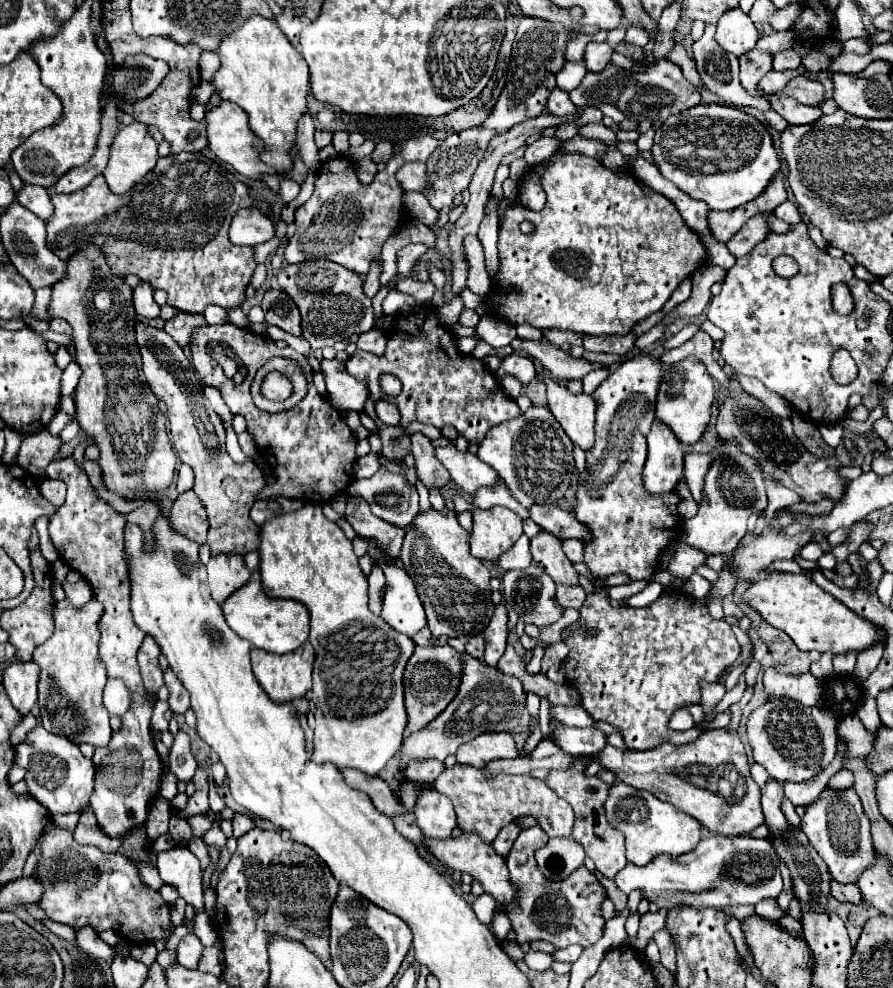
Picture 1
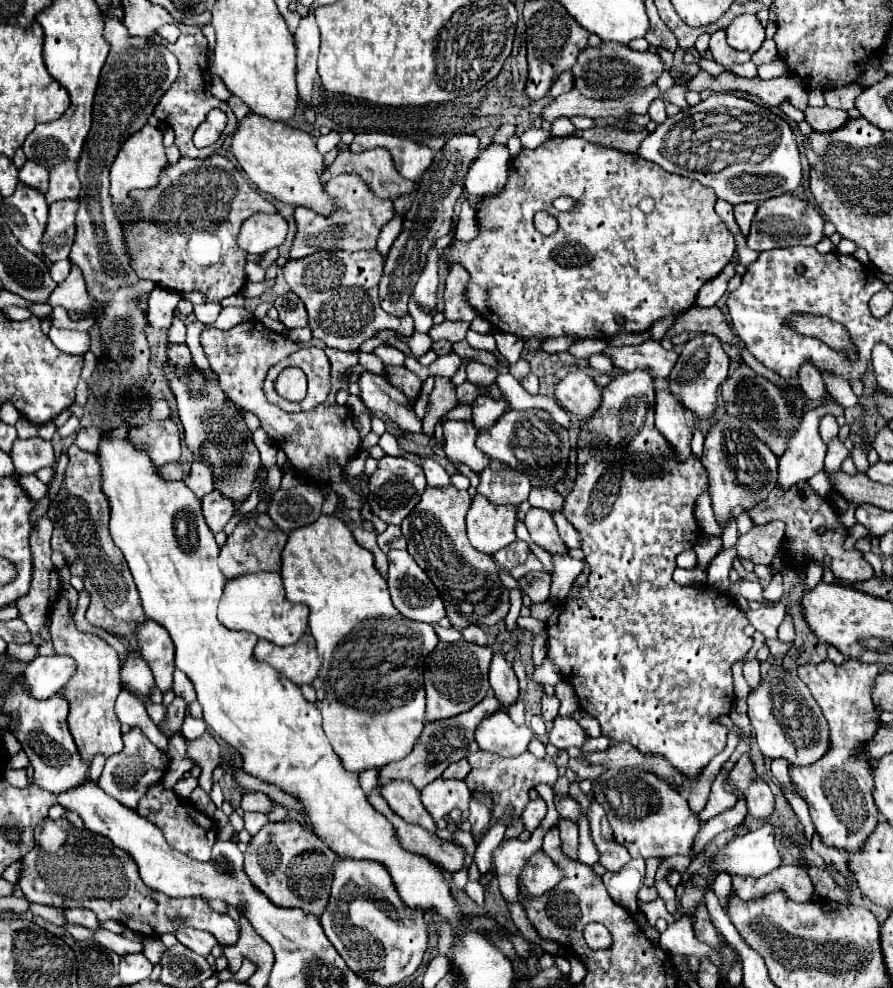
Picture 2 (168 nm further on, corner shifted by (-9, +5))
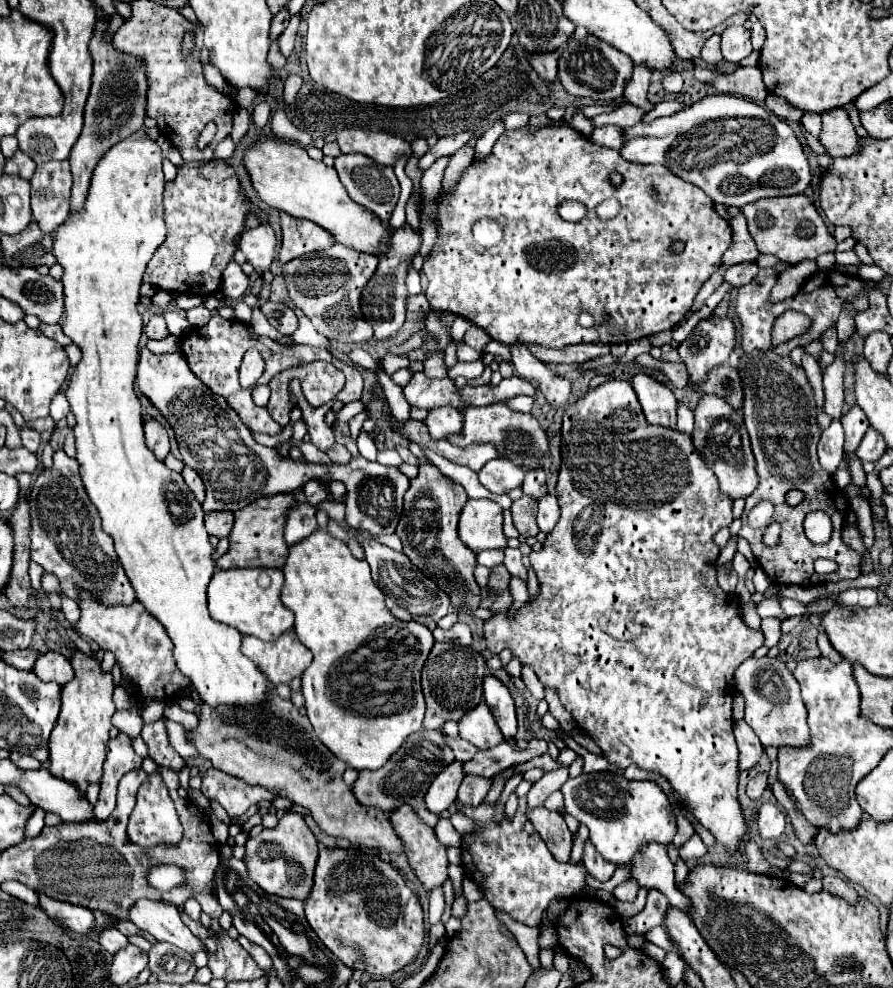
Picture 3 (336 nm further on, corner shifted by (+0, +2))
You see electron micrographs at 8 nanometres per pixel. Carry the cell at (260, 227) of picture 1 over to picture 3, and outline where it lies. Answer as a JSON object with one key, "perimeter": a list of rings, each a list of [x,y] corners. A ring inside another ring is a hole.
{"perimeter":[[[269,225],[255,227],[241,235],[239,249],[245,253],[247,261],[261,271],[269,271],[275,253],[275,233]]]}

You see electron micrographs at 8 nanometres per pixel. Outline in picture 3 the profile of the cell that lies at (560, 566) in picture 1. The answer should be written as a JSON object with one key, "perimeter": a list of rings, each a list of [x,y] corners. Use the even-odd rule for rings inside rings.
{"perimeter":[[[521,495],[521,499],[513,501],[511,505],[511,513],[513,513],[513,525],[517,527],[517,531],[523,537],[535,537],[539,533],[537,527],[537,501],[529,495]]]}

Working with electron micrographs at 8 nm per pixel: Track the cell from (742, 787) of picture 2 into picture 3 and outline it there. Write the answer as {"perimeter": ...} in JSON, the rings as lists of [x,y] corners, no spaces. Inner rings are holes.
{"perimeter":[[[758,773],[751,779],[746,788],[746,794],[751,800],[757,800],[762,796],[763,791],[767,789],[767,779],[769,773]]]}

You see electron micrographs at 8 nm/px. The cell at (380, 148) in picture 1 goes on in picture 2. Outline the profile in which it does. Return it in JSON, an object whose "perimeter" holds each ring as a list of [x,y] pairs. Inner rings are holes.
{"perimeter":[[[386,148],[366,150],[364,154],[352,154],[350,150],[340,152],[320,178],[326,183],[342,172],[358,174],[360,178],[364,178],[364,182],[378,198],[392,200],[398,194],[412,194],[416,190],[414,182],[408,182],[400,178],[400,174],[396,174],[396,168],[392,166],[392,156]]]}

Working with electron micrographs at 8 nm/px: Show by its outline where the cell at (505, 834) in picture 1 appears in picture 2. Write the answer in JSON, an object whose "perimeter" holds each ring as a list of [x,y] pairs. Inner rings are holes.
{"perimeter":[[[542,798],[538,800],[530,800],[524,814],[522,814],[522,822],[524,822],[524,830],[526,832],[534,832],[538,828],[538,824],[544,820],[546,816],[546,802]]]}

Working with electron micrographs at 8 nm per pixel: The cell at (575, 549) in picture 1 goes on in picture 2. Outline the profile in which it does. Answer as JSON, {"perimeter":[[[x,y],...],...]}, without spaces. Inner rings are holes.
{"perimeter":[[[554,514],[554,520],[558,522],[556,526],[558,526],[558,532],[564,544],[568,548],[580,548],[580,534],[574,530],[574,526],[570,526],[570,522],[562,514]]]}

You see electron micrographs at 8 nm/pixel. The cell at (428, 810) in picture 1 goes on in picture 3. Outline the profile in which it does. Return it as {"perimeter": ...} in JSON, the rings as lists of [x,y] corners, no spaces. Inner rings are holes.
{"perimeter":[[[453,761],[451,765],[447,765],[431,783],[427,795],[425,795],[425,803],[427,809],[431,813],[441,813],[445,811],[451,803],[455,803],[457,799],[457,789],[463,781],[465,773],[463,773],[463,763],[461,761]]]}

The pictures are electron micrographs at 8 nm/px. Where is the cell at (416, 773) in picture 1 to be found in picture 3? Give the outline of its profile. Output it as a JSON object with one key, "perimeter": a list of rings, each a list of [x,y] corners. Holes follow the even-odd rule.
{"perimeter":[[[537,739],[531,741],[531,745],[527,747],[519,747],[519,745],[511,745],[503,741],[497,747],[477,751],[475,757],[465,763],[465,773],[493,777],[511,765],[519,765],[519,763],[531,761],[535,755],[541,755],[545,751],[545,745],[547,743],[539,743]]]}

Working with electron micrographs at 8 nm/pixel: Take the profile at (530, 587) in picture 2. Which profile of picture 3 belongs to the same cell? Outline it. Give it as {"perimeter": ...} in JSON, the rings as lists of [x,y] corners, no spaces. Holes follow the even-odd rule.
{"perimeter":[[[507,547],[507,549],[505,549],[505,561],[503,561],[503,563],[505,563],[505,567],[509,569],[511,575],[521,577],[521,579],[527,579],[527,569],[525,569],[521,557],[523,557],[523,555],[521,555],[519,549]]]}

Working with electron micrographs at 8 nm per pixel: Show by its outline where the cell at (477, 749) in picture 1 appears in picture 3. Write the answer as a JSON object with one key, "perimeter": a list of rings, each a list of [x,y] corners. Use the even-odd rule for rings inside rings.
{"perimeter":[[[485,701],[459,719],[459,737],[473,743],[477,749],[491,749],[503,741]]]}

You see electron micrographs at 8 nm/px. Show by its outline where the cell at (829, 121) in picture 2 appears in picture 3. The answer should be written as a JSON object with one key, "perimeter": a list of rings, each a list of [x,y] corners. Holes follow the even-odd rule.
{"perimeter":[[[833,109],[821,115],[823,129],[819,135],[821,145],[831,157],[849,157],[861,153],[861,139],[849,121],[845,109]]]}

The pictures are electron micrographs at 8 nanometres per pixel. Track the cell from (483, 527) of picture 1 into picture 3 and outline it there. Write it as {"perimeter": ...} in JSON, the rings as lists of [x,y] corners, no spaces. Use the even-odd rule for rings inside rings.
{"perimeter":[[[469,499],[459,519],[459,539],[473,551],[505,549],[503,509],[489,499]]]}

